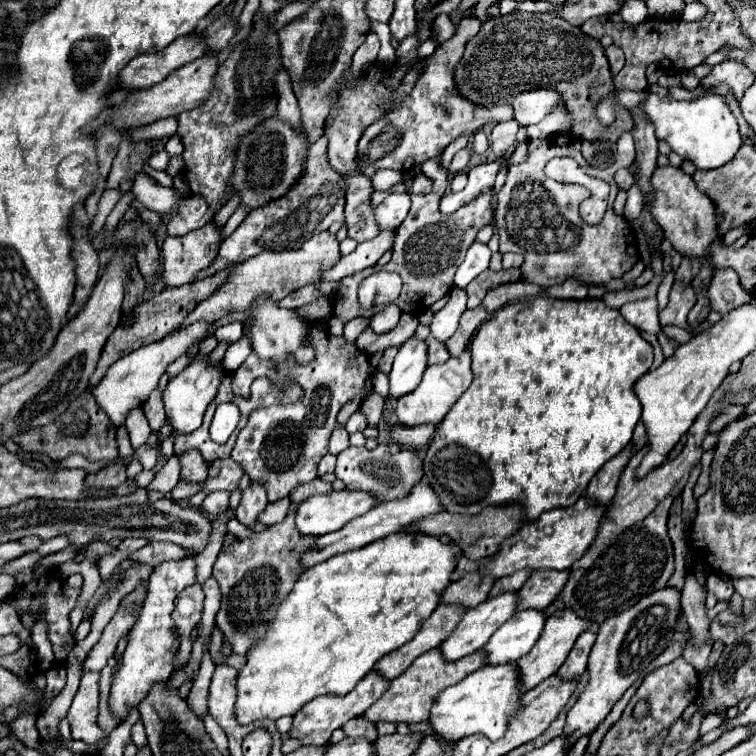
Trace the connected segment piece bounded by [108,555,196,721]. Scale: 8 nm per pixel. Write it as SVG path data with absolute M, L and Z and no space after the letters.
M188 555L178 561L162 561L160 565L154 567L152 577L148 579L148 597L144 601L140 619L130 631L130 641L128 647L122 655L122 661L118 665L118 671L114 673L112 679L112 689L110 689L110 699L108 707L110 713L118 719L124 721L130 713L132 707L138 707L138 703L148 695L152 685L166 681L172 675L172 657L178 651L180 639L172 623L172 609L174 609L174 599L178 593L186 587L196 583L196 557Z

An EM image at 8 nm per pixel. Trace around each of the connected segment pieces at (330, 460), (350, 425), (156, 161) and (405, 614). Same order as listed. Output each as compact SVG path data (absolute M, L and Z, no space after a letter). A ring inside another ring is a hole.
M326 453L326 455L320 459L320 463L318 463L318 477L326 475L326 473L332 473L332 471L334 471L334 465L336 465L336 457L330 455L330 453Z
M354 413L346 423L348 433L356 433L356 431L364 431L364 429L366 429L366 419L360 413Z
M166 149L156 151L156 153L150 157L150 161L148 161L148 165L150 165L152 169L158 169L158 171L166 171L166 169L168 169L168 163L170 163L170 155L168 155Z
M398 531L380 541L372 541L372 545L364 545L364 549L338 553L336 557L306 569L288 599L280 605L264 641L246 655L246 665L238 673L236 683L238 721L280 719L284 715L294 715L318 695L344 695L352 691L386 653L402 647L418 633L422 621L440 605L442 591L450 585L450 577L462 555L464 553L460 553L452 541L442 543L438 537L428 537L424 533Z

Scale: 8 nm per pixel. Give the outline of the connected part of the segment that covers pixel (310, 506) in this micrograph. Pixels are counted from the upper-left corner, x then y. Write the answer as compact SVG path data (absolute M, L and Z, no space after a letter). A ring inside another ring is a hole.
M332 491L300 503L296 527L304 535L326 535L342 529L348 521L374 509L378 499L368 491Z

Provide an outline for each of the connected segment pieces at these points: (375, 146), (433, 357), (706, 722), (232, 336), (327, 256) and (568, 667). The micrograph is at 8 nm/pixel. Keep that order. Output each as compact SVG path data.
M466 17L456 25L456 33L446 43L438 45L438 49L426 59L426 69L416 81L410 95L404 97L402 105L386 113L380 121L368 127L358 143L356 165L364 177L374 177L378 169L396 169L396 171L412 171L412 167L422 165L428 159L440 157L442 149L458 137L472 137L482 125L499 123L513 119L513 108L508 104L497 104L492 109L472 105L462 99L454 87L454 67L462 57L464 45L480 31L478 17Z
M430 337L428 339L428 365L432 365L432 363L444 363L444 361L448 361L448 357L450 357L450 353L448 353L446 345Z
M704 715L704 719L702 719L702 725L700 725L700 735L706 735L708 731L712 731L712 729L716 729L718 725L722 723L722 719L718 717L718 715Z
M234 321L234 323L216 327L214 337L218 343L236 343L242 337L242 321Z
M328 231L314 235L310 241L306 241L300 249L294 249L294 251L280 251L280 253L278 251L264 251L264 253L240 263L230 273L228 281L190 313L190 317L184 321L184 325L190 325L192 321L198 321L198 319L216 321L218 317L224 317L230 311L232 313L244 311L244 309L248 309L252 299L258 295L268 295L268 297L274 297L276 301L280 301L304 285L322 283L324 273L328 269L332 269L340 259L342 259L342 253L340 253L338 241Z
M588 629L578 637L578 641L574 643L574 647L572 647L570 655L566 657L564 665L558 669L558 675L562 679L574 679L574 677L578 677L578 675L582 675L586 671L588 655L590 655L590 649L592 649L594 641L596 641L594 629Z

